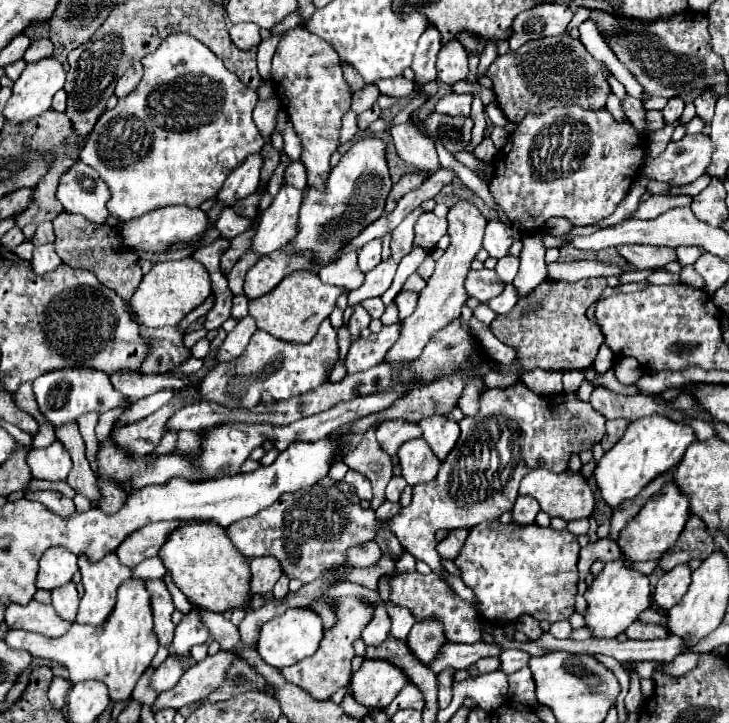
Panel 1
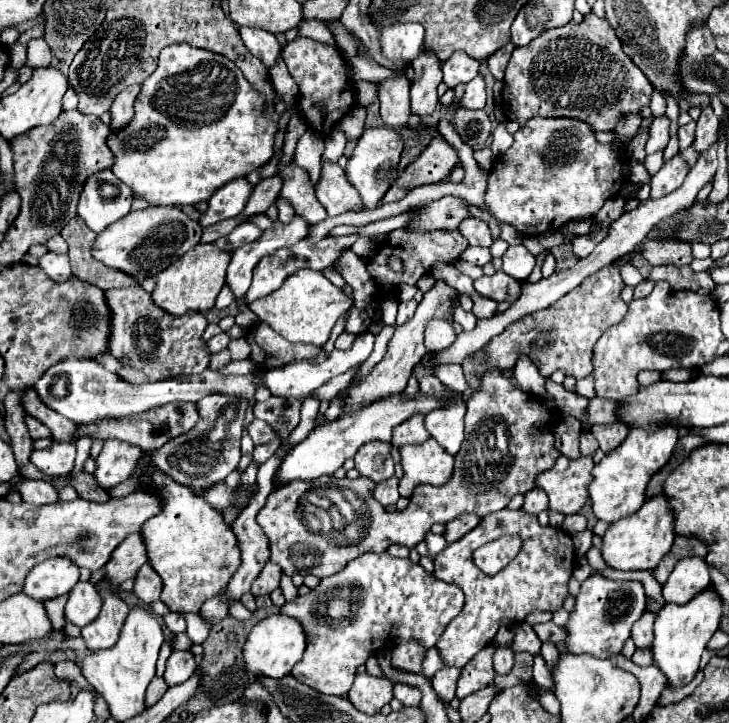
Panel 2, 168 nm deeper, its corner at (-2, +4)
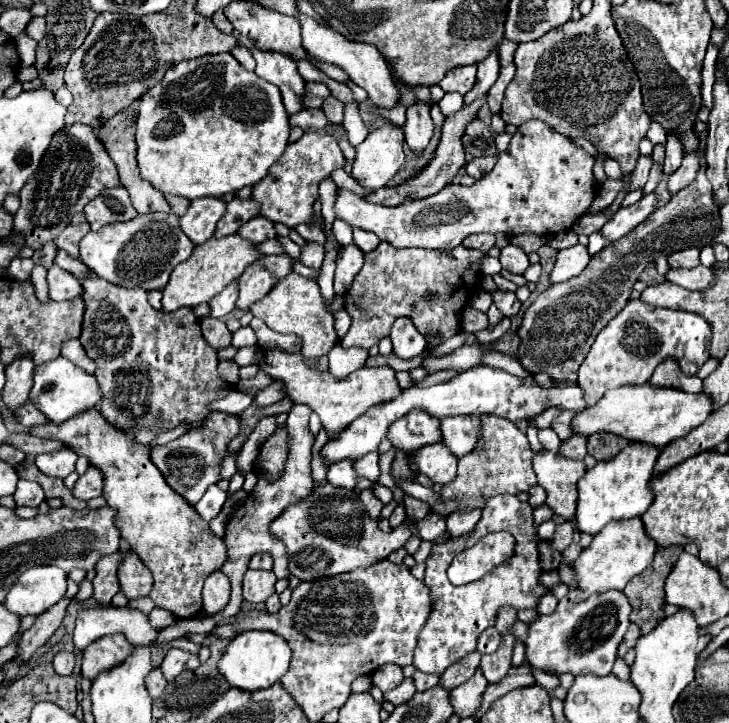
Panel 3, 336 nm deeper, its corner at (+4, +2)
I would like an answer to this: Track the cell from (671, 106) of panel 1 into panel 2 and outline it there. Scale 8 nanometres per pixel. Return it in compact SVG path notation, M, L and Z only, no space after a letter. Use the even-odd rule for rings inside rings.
M666 116L662 118L656 118L650 126L650 138L646 142L646 154L652 154L652 152L658 152L658 150L664 150L668 140L670 140L670 134L668 134L668 124L670 120Z

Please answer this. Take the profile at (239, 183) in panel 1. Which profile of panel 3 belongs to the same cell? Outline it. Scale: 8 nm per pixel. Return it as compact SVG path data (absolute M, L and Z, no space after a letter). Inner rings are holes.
M216 196L192 200L192 206L188 212L180 218L180 228L186 232L186 236L198 246L212 238L212 232L218 224L218 220L226 212L226 202Z

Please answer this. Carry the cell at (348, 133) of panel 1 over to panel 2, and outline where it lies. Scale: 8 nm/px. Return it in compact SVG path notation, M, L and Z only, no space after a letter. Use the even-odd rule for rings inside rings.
M332 130L326 136L326 150L324 150L324 158L330 162L338 162L340 156L344 154L344 146L346 146L346 136L340 130Z

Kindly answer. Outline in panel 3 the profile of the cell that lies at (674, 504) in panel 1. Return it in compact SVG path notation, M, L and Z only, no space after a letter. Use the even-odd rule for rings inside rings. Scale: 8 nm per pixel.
M640 518L630 520L612 520L612 524L606 524L600 534L594 536L592 544L582 550L582 554L574 562L578 588L582 588L580 598L588 598L596 592L606 590L622 590L626 582L646 570L656 554L658 546L656 542L646 534L644 524Z

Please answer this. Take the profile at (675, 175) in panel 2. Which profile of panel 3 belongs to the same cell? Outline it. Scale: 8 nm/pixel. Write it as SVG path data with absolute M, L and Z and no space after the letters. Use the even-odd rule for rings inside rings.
M650 192L650 194L644 194L636 204L626 206L626 208L620 208L620 210L614 214L614 218L602 226L604 238L606 238L608 242L620 240L620 238L626 236L630 230L634 230L640 222L644 222L644 220L656 210L656 204L658 204L656 192Z

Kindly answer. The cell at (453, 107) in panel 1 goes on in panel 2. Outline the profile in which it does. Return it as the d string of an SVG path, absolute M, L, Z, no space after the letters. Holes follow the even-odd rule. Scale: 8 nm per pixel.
M478 74L472 82L466 84L462 108L478 110L478 108L484 108L484 104L486 104L486 82L484 82L484 74Z

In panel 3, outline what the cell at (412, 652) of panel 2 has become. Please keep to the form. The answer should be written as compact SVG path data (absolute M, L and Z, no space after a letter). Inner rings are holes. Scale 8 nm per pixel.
M384 664L372 674L372 682L382 692L396 688L402 680L404 680L404 674L402 674L402 666L398 666L398 664Z

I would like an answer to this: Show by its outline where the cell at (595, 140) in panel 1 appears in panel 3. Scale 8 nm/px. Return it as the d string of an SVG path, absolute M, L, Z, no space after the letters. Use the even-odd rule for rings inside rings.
M530 120L518 126L508 150L498 156L492 172L472 186L448 184L438 194L422 200L406 200L394 208L372 204L350 190L338 188L334 208L338 220L370 230L396 248L452 250L468 234L480 232L546 236L568 230L592 206L596 198L594 162L594 156L570 138L554 132L542 120Z

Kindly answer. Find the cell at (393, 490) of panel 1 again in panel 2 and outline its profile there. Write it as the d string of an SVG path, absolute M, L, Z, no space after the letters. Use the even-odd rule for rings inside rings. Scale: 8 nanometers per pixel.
M392 476L384 482L378 482L374 488L374 498L382 504L382 506L394 506L400 498L398 494L398 478Z

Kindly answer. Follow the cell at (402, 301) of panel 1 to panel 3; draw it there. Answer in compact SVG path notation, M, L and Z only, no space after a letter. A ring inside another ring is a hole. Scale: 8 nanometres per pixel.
M402 316L394 322L390 338L394 344L394 354L398 358L414 358L426 350L426 338L416 330L414 322L408 316Z

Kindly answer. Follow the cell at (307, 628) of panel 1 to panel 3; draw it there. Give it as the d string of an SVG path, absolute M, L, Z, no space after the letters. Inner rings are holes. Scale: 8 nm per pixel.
M250 630L230 640L218 668L226 676L230 686L254 692L254 690L276 684L288 672L290 660L292 660L292 650L282 636L270 630Z

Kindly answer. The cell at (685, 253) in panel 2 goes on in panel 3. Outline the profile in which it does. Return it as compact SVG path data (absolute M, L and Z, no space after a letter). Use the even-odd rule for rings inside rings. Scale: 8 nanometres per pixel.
M696 248L680 250L680 252L668 256L668 264L670 264L670 268L694 268L700 264L698 254L700 254L700 250L696 250Z

